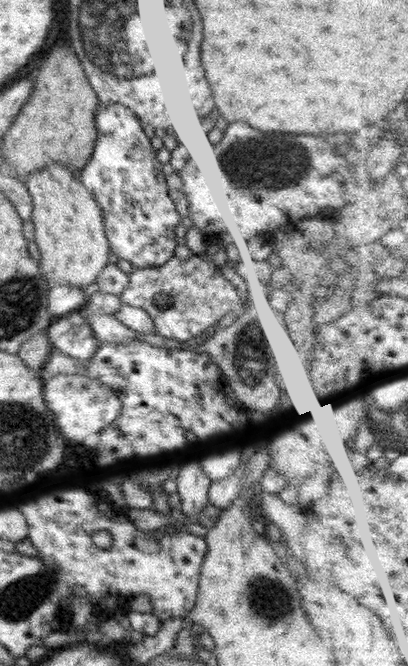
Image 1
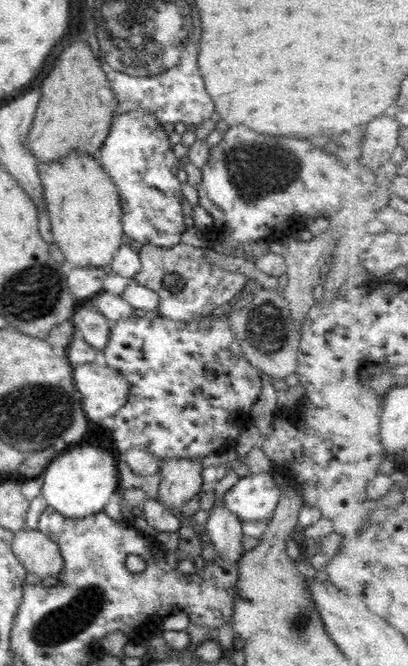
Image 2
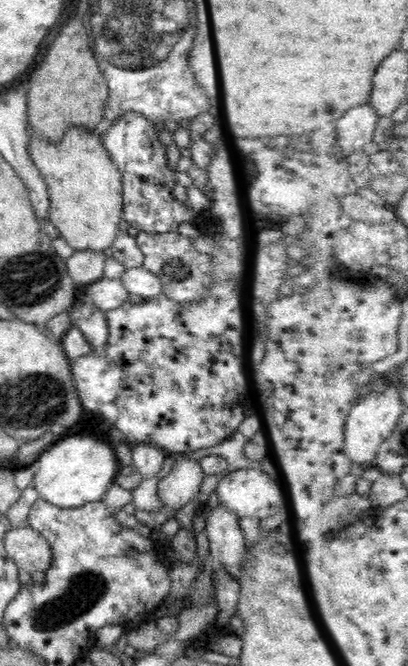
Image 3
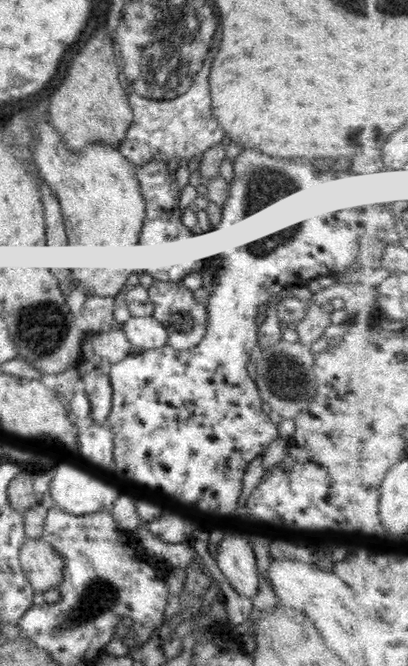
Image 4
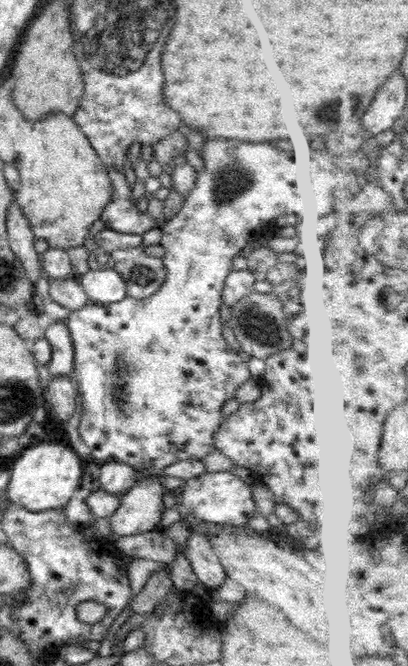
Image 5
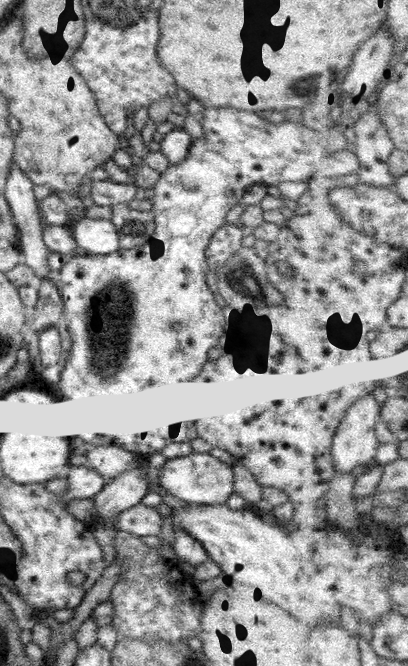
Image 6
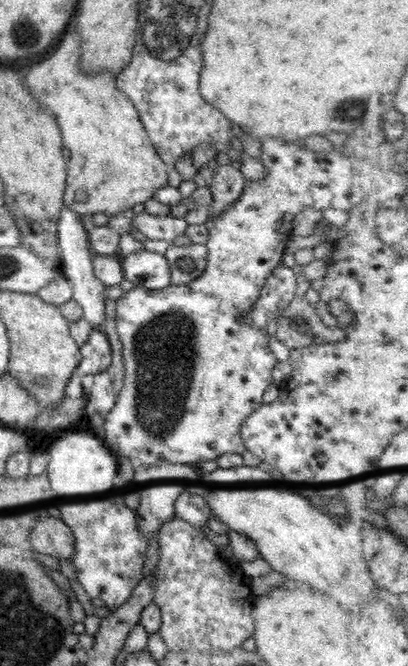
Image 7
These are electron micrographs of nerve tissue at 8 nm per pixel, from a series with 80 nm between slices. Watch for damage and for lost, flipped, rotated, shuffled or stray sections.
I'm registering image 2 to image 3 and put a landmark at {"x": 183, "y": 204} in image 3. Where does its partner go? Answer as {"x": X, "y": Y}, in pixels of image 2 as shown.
{"x": 182, "y": 214}

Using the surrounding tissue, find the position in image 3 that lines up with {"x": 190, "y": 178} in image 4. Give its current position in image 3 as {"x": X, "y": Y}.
{"x": 172, "y": 151}

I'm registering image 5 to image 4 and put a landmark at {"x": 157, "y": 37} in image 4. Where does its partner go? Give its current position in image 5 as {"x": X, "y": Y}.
{"x": 108, "y": 10}

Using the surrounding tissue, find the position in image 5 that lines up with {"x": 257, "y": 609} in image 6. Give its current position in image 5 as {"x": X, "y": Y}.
{"x": 278, "y": 631}

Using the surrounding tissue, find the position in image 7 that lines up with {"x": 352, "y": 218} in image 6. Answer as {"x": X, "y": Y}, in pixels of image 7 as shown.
{"x": 403, "y": 246}

